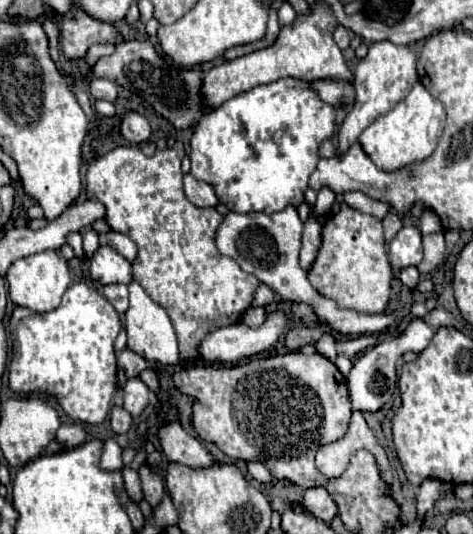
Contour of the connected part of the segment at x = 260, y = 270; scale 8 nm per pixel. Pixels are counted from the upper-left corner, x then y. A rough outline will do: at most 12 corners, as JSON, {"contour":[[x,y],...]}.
{"contour":[[295,207],[227,213],[217,247],[283,299],[343,335],[373,335],[395,315],[341,309],[299,265]]}

